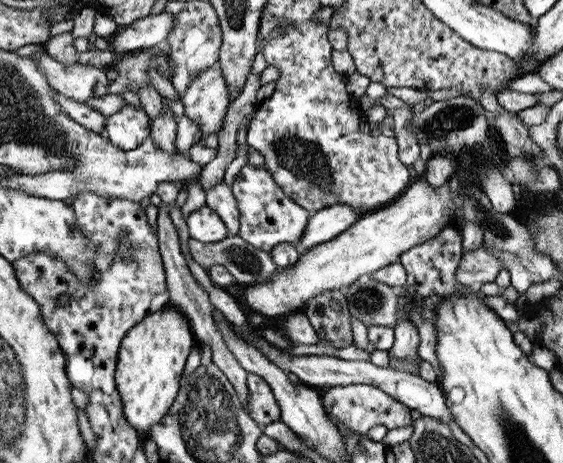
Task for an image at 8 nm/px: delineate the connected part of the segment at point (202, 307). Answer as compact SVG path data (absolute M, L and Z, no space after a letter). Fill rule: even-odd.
M163 205L158 208L157 230L158 234L158 248L160 248L160 256L162 261L165 262L166 271L166 284L168 284L169 291L169 303L178 307L186 318L190 321L190 326L194 331L194 334L198 336L200 344L209 345L212 350L212 361L215 365L218 365L219 369L227 375L227 378L236 387L237 394L240 395L241 405L246 409L249 403L249 390L248 390L248 371L243 369L236 361L234 354L226 345L222 335L219 331L216 331L215 323L212 317L212 309L214 308L210 304L210 297L208 293L198 284L196 279L192 276L188 264L186 264L186 257L182 254L180 248L180 239L178 238L178 231L174 226L174 223L170 219L169 213L165 210Z

